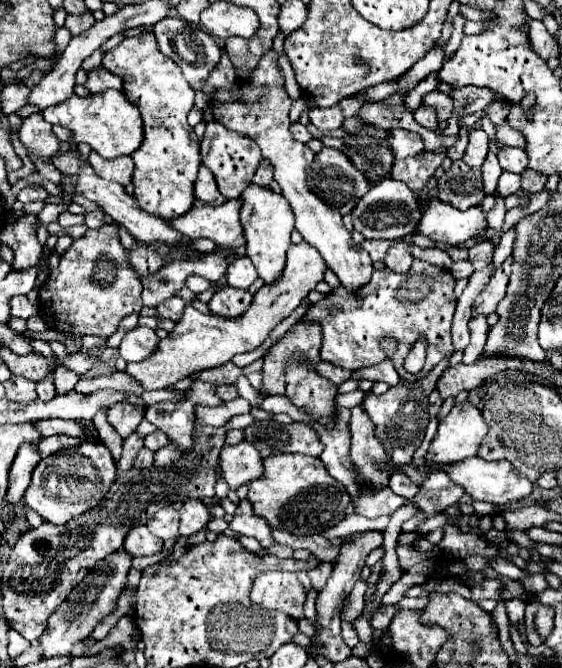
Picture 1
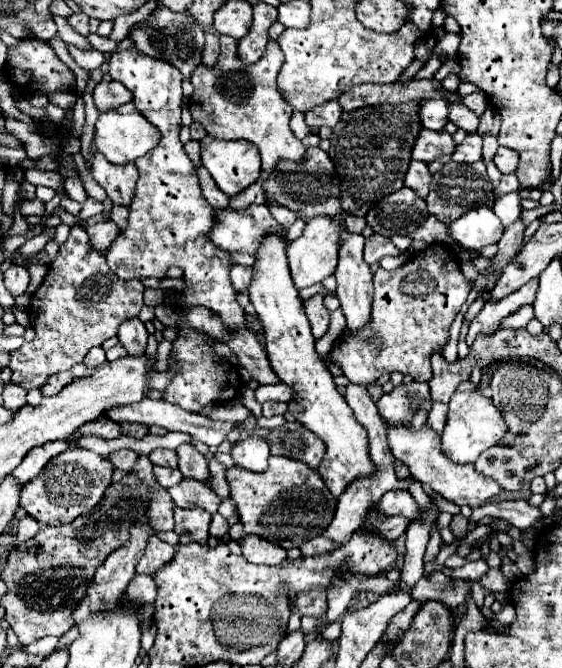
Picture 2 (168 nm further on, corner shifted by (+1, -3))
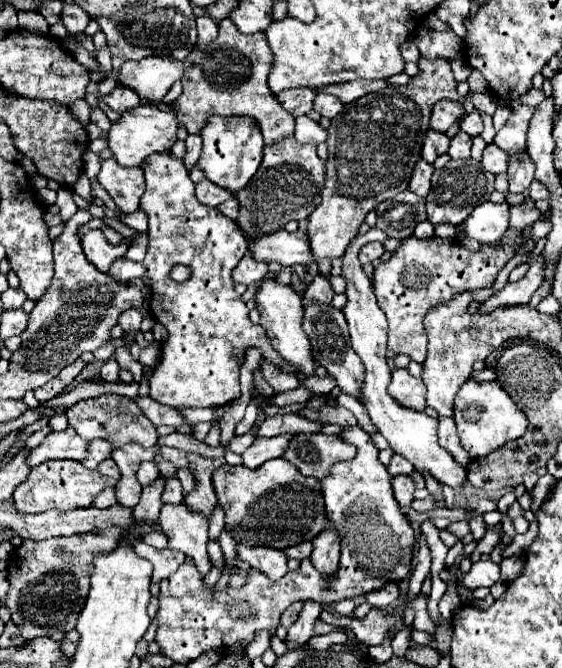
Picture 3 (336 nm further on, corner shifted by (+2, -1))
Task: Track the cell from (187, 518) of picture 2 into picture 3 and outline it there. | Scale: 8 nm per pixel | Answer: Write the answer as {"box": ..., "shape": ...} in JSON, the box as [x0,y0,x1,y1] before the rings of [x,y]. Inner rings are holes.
{"box":[159,503,211,575],"shape":[[[181,503],[165,505],[159,515],[159,525],[169,537],[169,547],[185,553],[195,561],[197,571],[201,571],[201,575],[207,575],[211,569],[211,561],[207,557],[207,519],[201,513],[189,511]]]}

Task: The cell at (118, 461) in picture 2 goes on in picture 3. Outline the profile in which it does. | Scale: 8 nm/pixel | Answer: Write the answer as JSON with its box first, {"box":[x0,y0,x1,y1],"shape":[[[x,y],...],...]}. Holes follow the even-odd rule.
{"box":[81,439,111,469],"shape":[[[93,439],[93,441],[89,441],[87,457],[81,459],[81,463],[87,469],[95,469],[107,457],[111,457],[111,443],[107,443],[105,439]]]}

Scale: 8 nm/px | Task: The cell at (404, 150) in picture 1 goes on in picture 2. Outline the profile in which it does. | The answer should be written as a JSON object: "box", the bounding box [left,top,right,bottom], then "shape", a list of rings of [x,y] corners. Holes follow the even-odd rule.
{"box":[412,129,454,163],"shape":[[[420,129],[418,139],[414,143],[412,149],[412,159],[430,163],[432,159],[436,159],[440,153],[452,153],[454,151],[454,141],[452,135],[446,131],[428,131],[428,129]]]}

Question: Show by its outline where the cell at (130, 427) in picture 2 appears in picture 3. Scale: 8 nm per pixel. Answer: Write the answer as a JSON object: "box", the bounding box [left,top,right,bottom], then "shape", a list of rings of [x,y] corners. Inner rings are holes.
{"box":[67,395,159,449],"shape":[[[101,395],[97,399],[79,401],[67,409],[67,419],[69,419],[69,425],[83,439],[87,439],[87,441],[105,439],[105,441],[113,443],[115,449],[119,449],[127,443],[139,443],[141,447],[147,449],[147,447],[155,447],[157,439],[159,439],[153,423],[149,423],[149,419],[143,415],[143,411],[137,407],[137,403],[133,399],[121,397],[121,395]]]}

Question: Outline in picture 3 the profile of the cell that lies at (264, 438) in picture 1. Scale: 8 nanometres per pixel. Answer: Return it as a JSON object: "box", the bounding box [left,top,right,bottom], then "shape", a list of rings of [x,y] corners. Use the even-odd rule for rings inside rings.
{"box":[283,433,357,479],"shape":[[[299,433],[293,437],[283,457],[293,463],[301,475],[325,479],[333,463],[353,459],[355,451],[357,449],[351,443],[345,443],[339,435]]]}

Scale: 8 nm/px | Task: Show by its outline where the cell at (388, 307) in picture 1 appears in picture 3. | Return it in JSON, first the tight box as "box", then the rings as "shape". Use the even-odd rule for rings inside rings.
{"box":[375,229,521,363],"shape":[[[507,229],[501,237],[501,243],[495,245],[481,245],[477,253],[465,249],[457,239],[441,239],[441,237],[409,237],[401,241],[401,245],[391,253],[389,261],[383,261],[375,273],[375,295],[379,307],[387,315],[387,347],[393,353],[405,353],[413,361],[423,363],[427,355],[427,333],[423,329],[425,313],[439,305],[453,299],[453,295],[465,289],[479,289],[489,287],[503,265],[515,255],[521,247],[521,231]]]}

